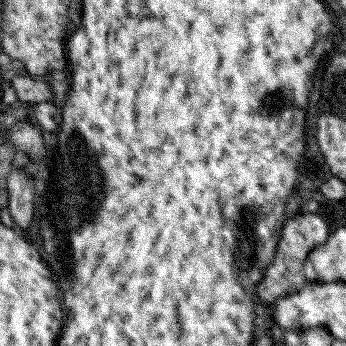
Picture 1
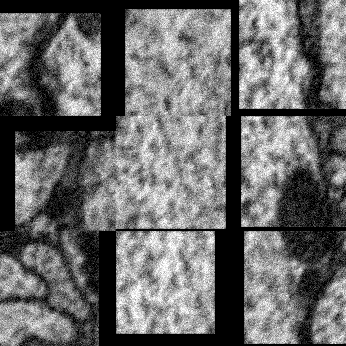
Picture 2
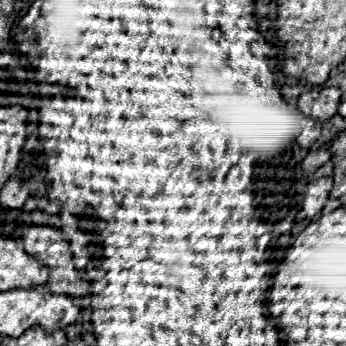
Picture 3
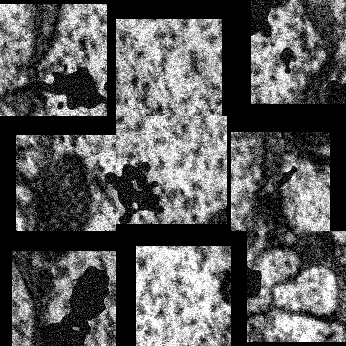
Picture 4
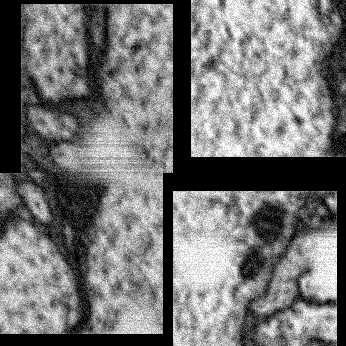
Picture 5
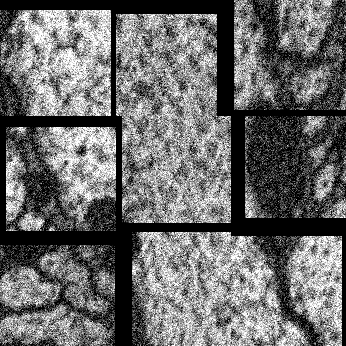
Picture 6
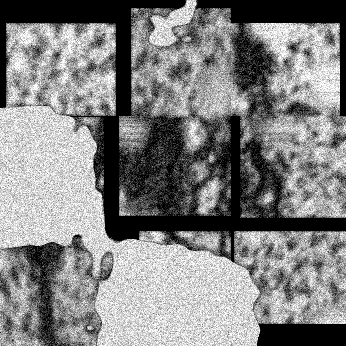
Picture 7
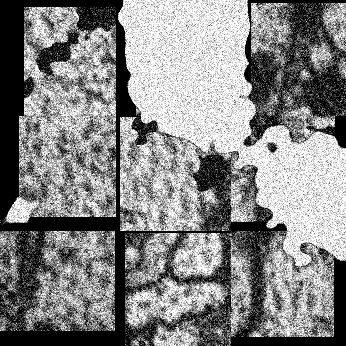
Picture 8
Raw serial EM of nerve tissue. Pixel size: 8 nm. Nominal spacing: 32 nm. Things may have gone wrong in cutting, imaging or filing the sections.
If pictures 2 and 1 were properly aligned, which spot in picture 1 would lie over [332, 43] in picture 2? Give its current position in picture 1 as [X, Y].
[56, 21]

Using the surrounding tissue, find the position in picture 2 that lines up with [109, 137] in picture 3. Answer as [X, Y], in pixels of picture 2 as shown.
[139, 160]

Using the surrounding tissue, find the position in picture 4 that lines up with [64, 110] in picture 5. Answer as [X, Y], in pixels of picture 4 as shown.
[7, 102]

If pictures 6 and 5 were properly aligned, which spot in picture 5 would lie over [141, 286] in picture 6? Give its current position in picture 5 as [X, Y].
[238, 306]

